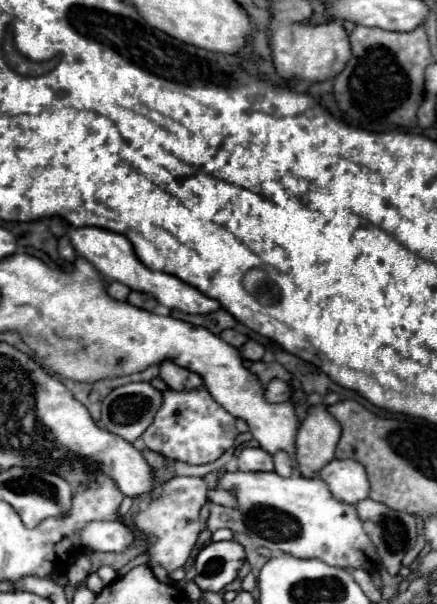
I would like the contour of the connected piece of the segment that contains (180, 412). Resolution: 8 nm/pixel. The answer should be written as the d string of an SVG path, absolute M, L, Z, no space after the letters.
M204 386L192 390L166 388L162 390L162 406L158 408L152 424L140 436L140 442L148 450L168 460L186 464L208 464L220 458L228 448L232 448L236 436L236 418L216 400L212 400Z

